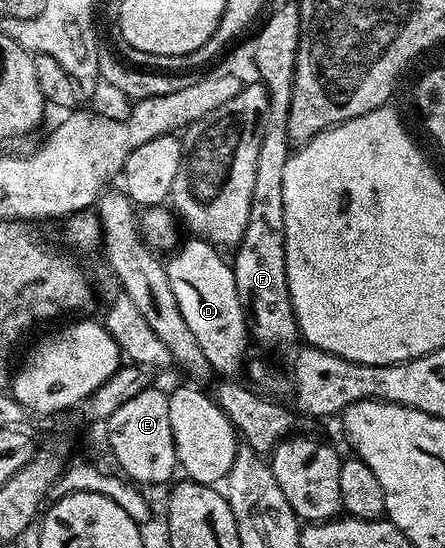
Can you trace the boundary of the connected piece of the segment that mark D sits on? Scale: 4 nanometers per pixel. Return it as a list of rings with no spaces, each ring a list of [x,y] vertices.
[[[188,239],[183,245],[184,242],[166,261],[170,287],[174,287],[174,299],[178,299],[178,311],[182,311],[182,319],[186,319],[190,331],[194,331],[198,347],[202,347],[206,359],[210,359],[213,374],[235,378],[235,373],[245,368],[244,348],[250,345],[250,334],[238,299],[238,287],[234,287],[232,266],[227,260],[224,262],[220,254],[223,252],[208,241]]]

